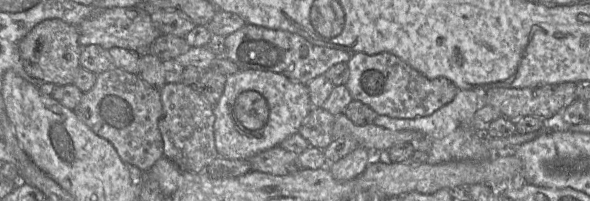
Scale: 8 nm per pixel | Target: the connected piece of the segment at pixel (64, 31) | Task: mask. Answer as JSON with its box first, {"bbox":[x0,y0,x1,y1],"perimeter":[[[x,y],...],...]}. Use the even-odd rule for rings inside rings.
{"bbox":[19,19,82,86],"perimeter":[[[46,19],[38,23],[19,43],[20,60],[25,72],[44,83],[60,86],[73,84],[80,68],[82,46],[79,43],[77,27],[61,19]]]}

